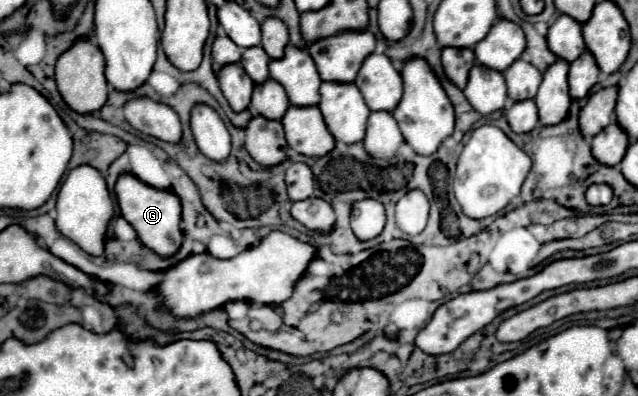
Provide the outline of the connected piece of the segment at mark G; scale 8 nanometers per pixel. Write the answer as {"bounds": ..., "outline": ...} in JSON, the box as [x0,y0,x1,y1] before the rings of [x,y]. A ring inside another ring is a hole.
{"bounds":[114,174,182,256],"outline":[[[120,174],[114,186],[114,194],[120,206],[120,214],[132,224],[138,238],[144,246],[154,250],[160,256],[172,256],[182,244],[182,230],[180,230],[180,198],[172,194],[172,190],[160,190],[144,184],[132,174]]]}

